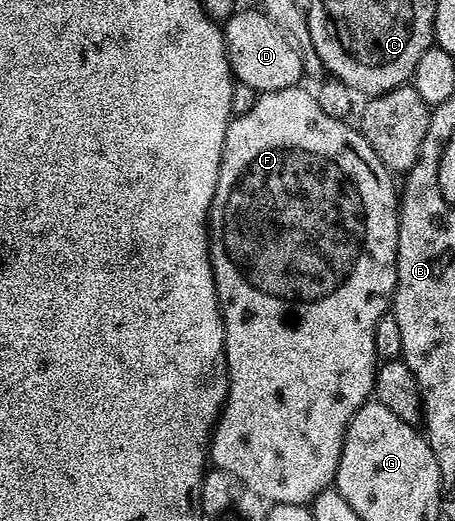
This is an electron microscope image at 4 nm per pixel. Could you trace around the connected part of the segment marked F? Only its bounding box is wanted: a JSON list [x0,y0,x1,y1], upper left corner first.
[209,86,399,505]

